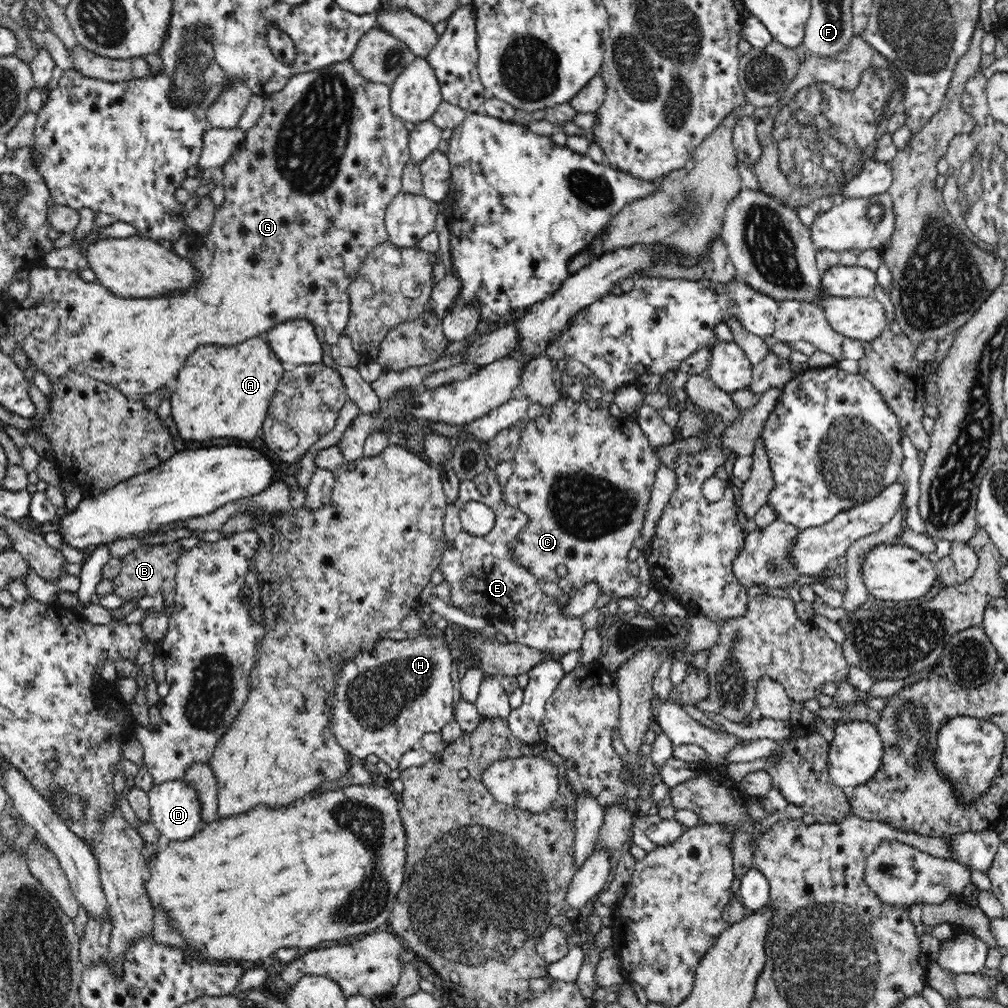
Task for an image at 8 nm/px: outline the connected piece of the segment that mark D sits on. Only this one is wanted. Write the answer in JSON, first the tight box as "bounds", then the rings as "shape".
{"bounds":[148,782,204,842],"shape":[[[185,782],[154,785],[148,796],[151,822],[165,842],[188,840],[204,827],[196,792]]]}

